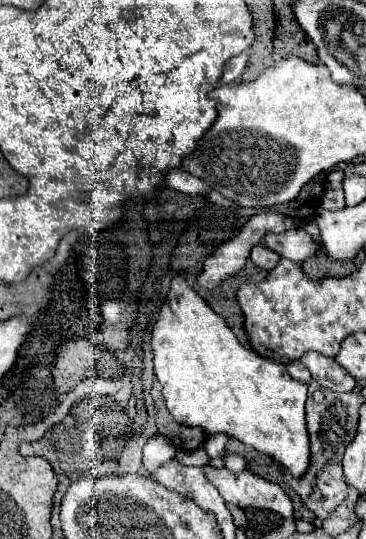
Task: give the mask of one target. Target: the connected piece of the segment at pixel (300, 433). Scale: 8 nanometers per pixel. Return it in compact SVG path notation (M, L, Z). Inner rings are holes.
M173 273L169 293L161 305L157 321L149 329L153 349L153 369L163 385L163 397L169 413L179 425L197 425L207 435L225 433L251 445L259 453L271 455L277 463L289 469L293 477L301 477L309 467L309 435L305 429L305 399L307 385L293 381L283 363L255 355L237 341L225 319L201 299L187 283L183 273Z

